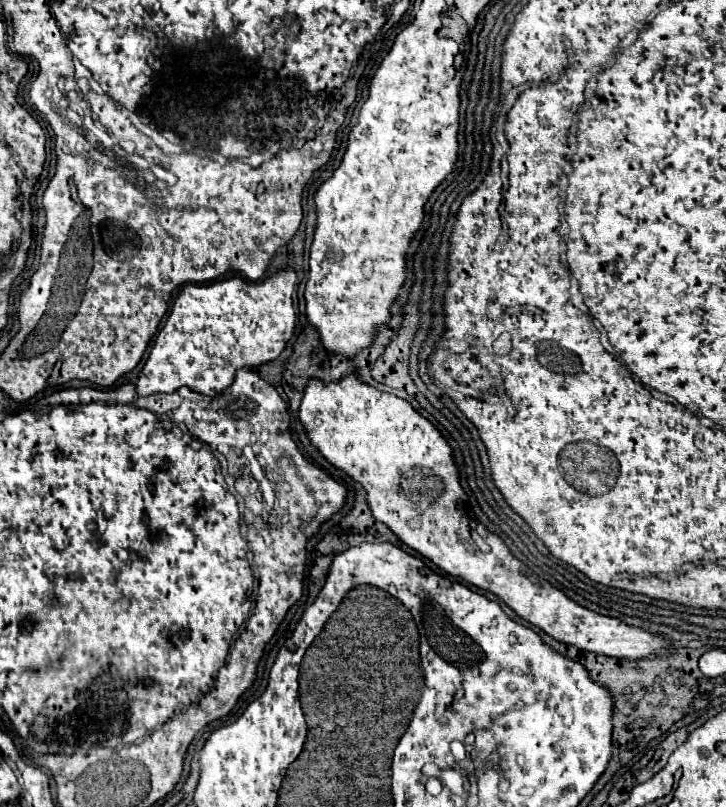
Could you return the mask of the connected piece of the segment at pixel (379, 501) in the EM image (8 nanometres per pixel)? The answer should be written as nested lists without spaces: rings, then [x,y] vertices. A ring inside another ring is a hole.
[[[357,374],[347,376],[345,380],[339,380],[335,384],[323,384],[317,380],[311,380],[305,388],[305,396],[299,408],[299,418],[303,426],[307,428],[307,434],[317,446],[317,450],[337,468],[347,472],[355,482],[363,484],[367,490],[367,500],[371,506],[373,516],[387,524],[401,542],[405,542],[409,548],[417,550],[421,556],[429,558],[433,564],[437,564],[441,570],[445,570],[451,576],[459,576],[467,580],[469,584],[493,592],[499,600],[503,600],[517,616],[527,620],[529,624],[541,628],[545,634],[553,636],[559,642],[571,644],[579,650],[597,652],[605,656],[617,656],[627,660],[639,660],[647,656],[663,656],[667,652],[669,640],[657,634],[649,634],[643,628],[627,626],[619,622],[617,618],[595,614],[573,600],[569,600],[561,590],[553,588],[547,580],[535,578],[535,582],[527,576],[527,566],[519,562],[509,548],[503,544],[499,536],[493,532],[487,532],[483,528],[483,544],[487,544],[487,552],[479,548],[479,544],[471,536],[469,518],[463,508],[461,498],[467,498],[459,484],[459,472],[453,462],[453,454],[445,438],[439,434],[439,430],[431,424],[427,418],[417,414],[413,406],[393,394],[379,392],[365,382],[357,378]]]

